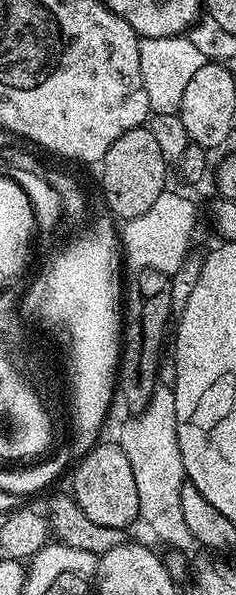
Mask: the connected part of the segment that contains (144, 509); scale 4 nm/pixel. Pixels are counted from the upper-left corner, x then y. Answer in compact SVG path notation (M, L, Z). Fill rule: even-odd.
M165 384L156 385L153 398L143 412L130 417L121 428L117 443L133 468L137 483L139 514L168 547L187 550L193 541L181 509L181 486L186 481L184 463L177 445L176 396L174 389Z

